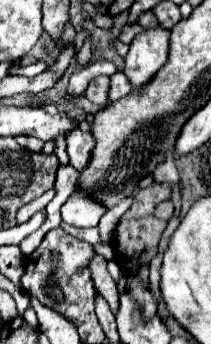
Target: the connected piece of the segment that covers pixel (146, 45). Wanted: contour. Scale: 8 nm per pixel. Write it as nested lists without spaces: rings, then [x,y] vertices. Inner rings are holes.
[[[158,26],[148,28],[132,40],[124,64],[124,74],[132,84],[132,90],[144,88],[154,78],[158,68],[164,66],[168,60],[168,38],[170,30]]]

